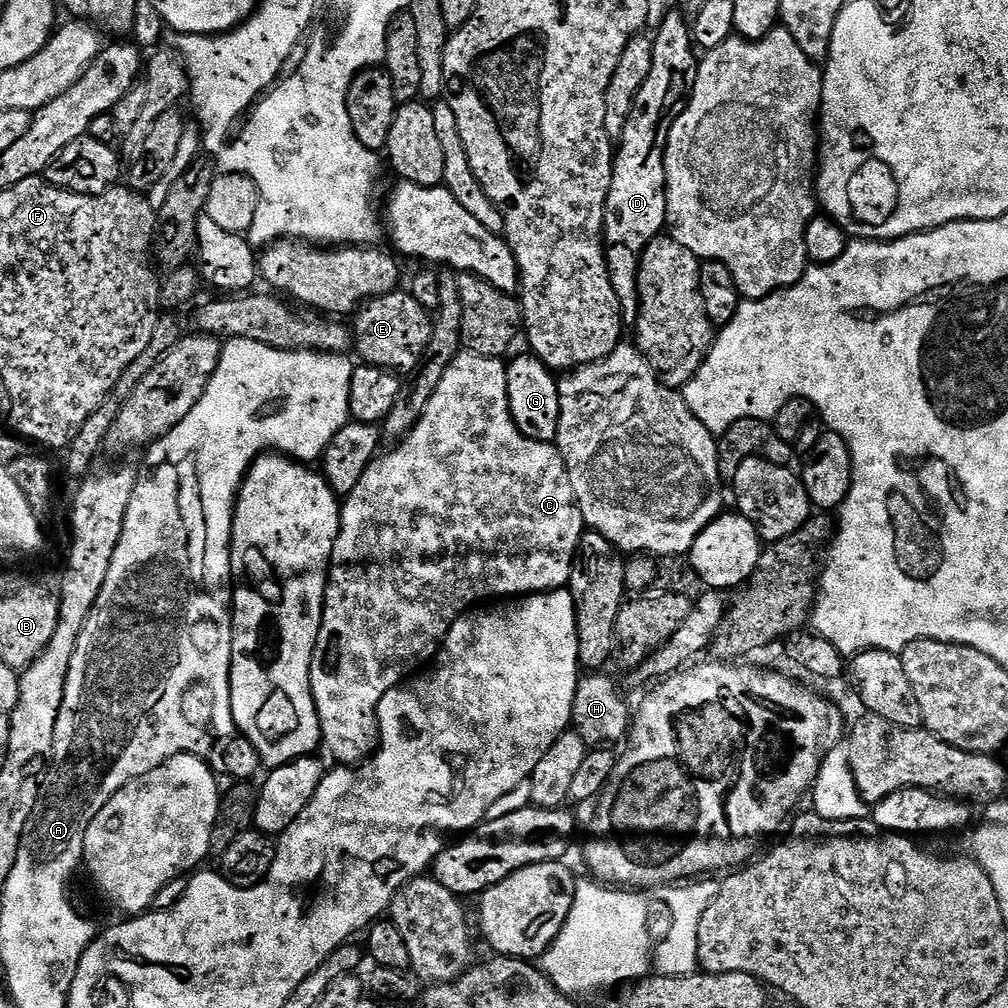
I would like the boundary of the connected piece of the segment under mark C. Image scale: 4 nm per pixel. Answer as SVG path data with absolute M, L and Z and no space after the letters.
M461 351L454 362L450 362L446 374L442 374L442 382L438 382L434 398L430 398L430 406L426 406L422 418L418 418L418 426L410 430L405 440L389 447L387 451L377 455L366 474L358 478L358 486L350 490L350 494L340 505L340 533L334 542L332 563L328 569L328 585L324 591L322 626L318 630L318 642L314 646L310 666L310 686L320 719L323 747L328 747L336 762L344 766L355 766L375 753L378 747L376 711L382 698L391 688L401 687L403 680L400 679L403 676L411 677L429 663L427 660L431 656L433 659L439 653L440 645L444 643L457 616L481 602L492 602L497 598L519 598L565 587L572 576L572 564L576 560L580 539L586 531L582 510L576 505L568 471L555 443L547 444L526 438L518 430L518 426L514 426L514 418L508 405L508 369L503 359Z

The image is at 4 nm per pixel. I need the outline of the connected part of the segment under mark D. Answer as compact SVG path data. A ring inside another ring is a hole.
M673 10L666 13L659 21L657 28L660 29L654 32L654 64L650 66L650 74L646 74L646 82L642 82L642 90L638 90L638 98L634 100L624 133L618 137L619 144L612 162L612 181L604 207L608 273L614 294L618 294L623 323L628 326L635 325L640 312L640 256L649 242L665 231L668 222L664 189L664 147L668 131L672 129L678 113L684 109L696 81L698 52L689 21L684 21L685 13L681 12Z

